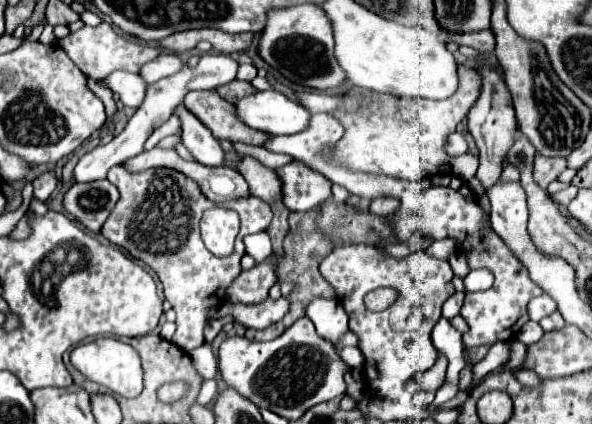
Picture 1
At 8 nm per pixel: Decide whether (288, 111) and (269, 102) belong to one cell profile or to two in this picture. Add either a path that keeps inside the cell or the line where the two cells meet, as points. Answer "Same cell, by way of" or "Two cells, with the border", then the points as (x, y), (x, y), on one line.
Same cell, by way of (279, 111)

